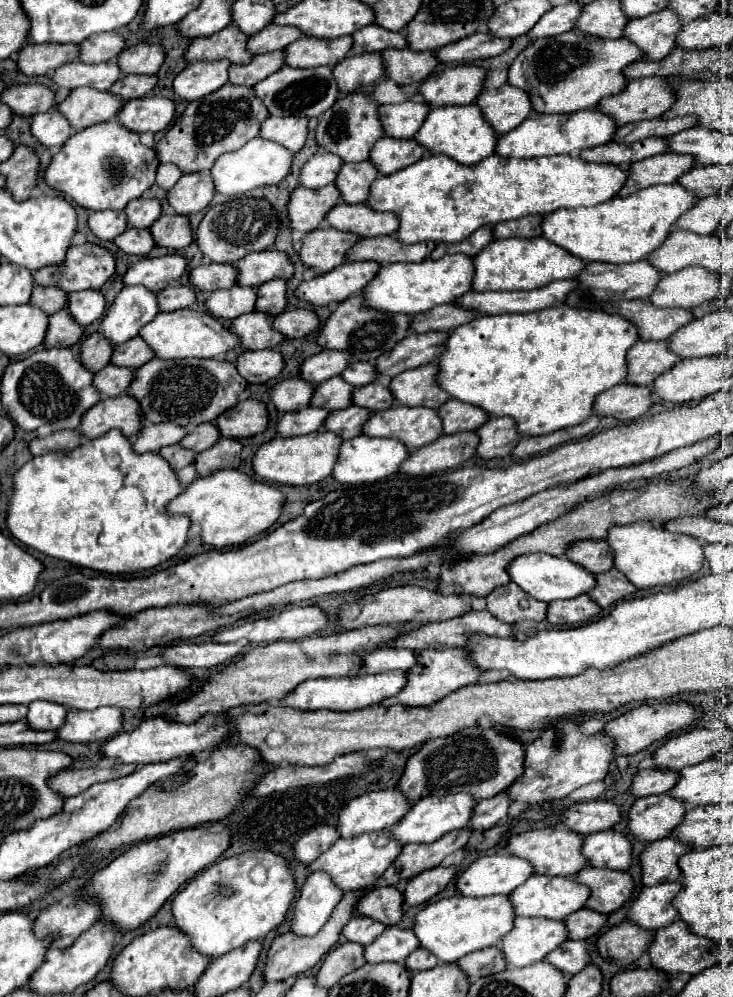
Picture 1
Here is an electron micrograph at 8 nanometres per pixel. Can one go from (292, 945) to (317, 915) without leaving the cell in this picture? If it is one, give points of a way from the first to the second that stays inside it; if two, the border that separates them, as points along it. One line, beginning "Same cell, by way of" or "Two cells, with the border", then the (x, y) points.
Two cells, with the border (290, 931), (299, 937), (315, 936), (328, 921), (334, 908), (342, 900), (345, 893)

